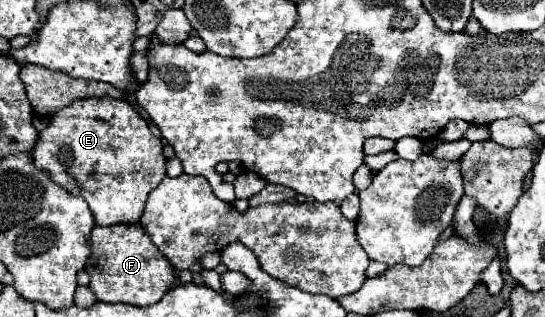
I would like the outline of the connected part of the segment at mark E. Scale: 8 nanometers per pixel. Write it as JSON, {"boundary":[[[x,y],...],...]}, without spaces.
{"boundary":[[[82,99],[60,109],[40,133],[38,143],[32,153],[34,165],[50,175],[50,179],[66,189],[68,193],[82,197],[96,219],[96,225],[116,225],[116,223],[138,223],[144,211],[148,193],[158,187],[166,177],[166,157],[162,155],[162,141],[152,135],[146,119],[124,99]]]}

